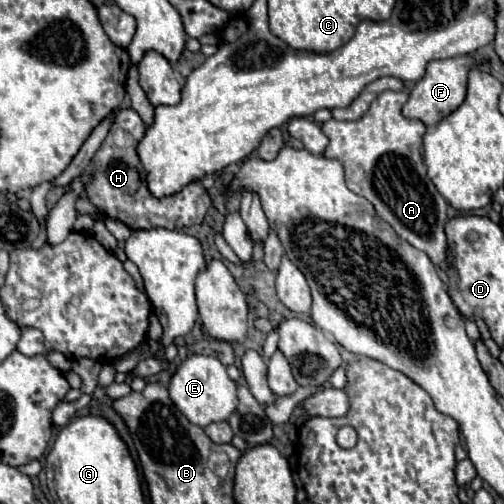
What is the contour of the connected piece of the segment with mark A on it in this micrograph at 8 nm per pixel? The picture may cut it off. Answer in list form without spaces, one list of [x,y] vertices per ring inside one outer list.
[[[383,91],[361,119],[329,119],[323,123],[321,129],[329,137],[325,157],[339,159],[343,163],[347,187],[369,199],[375,211],[379,211],[379,215],[395,229],[399,237],[407,239],[413,247],[427,251],[435,265],[447,269],[447,241],[443,231],[447,223],[447,201],[427,179],[427,167],[421,155],[425,125],[419,119],[407,119],[401,113],[407,99],[409,91]]]

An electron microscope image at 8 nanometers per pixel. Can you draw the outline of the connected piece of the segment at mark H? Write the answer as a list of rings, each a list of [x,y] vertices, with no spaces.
[[[119,109],[117,117],[109,129],[109,135],[105,137],[103,145],[93,157],[93,167],[87,171],[91,175],[91,181],[85,185],[89,201],[105,215],[111,219],[117,219],[131,229],[155,229],[155,227],[165,227],[165,229],[185,229],[191,225],[199,225],[211,205],[211,199],[207,191],[199,183],[189,183],[187,189],[181,189],[175,195],[167,197],[153,197],[149,191],[139,191],[141,189],[141,175],[145,177],[147,171],[143,169],[139,155],[137,155],[137,145],[145,135],[145,123],[137,115],[135,109]]]

